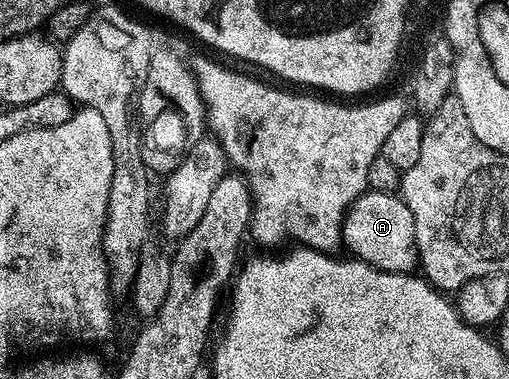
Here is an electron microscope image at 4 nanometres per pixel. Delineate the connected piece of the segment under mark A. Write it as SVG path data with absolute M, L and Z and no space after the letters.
M363 193L344 214L342 245L352 252L349 254L355 260L365 261L382 271L411 273L420 264L414 235L414 215L410 215L410 207L406 207L404 198L396 193Z

